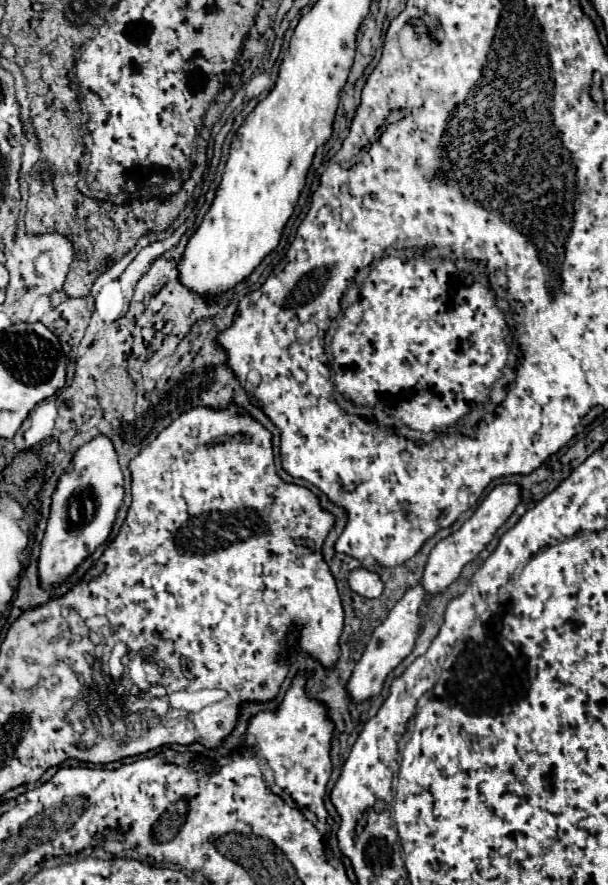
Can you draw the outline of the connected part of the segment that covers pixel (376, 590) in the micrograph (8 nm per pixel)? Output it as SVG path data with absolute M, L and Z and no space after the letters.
M357 568L349 574L349 582L351 582L351 588L355 588L355 592L363 598L375 598L375 596L381 596L383 592L383 582L377 574L371 574L369 570L365 568Z

